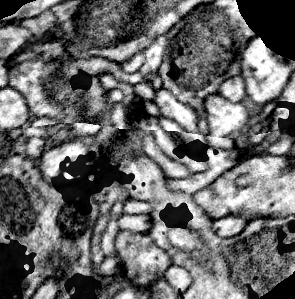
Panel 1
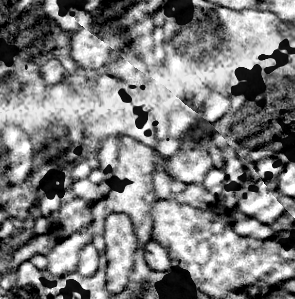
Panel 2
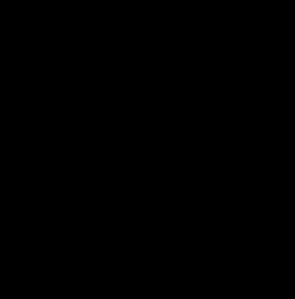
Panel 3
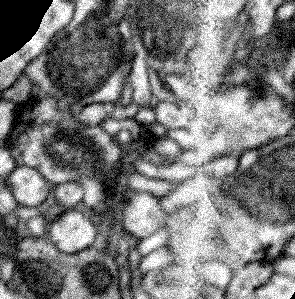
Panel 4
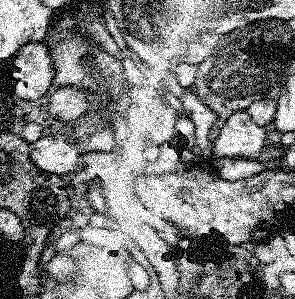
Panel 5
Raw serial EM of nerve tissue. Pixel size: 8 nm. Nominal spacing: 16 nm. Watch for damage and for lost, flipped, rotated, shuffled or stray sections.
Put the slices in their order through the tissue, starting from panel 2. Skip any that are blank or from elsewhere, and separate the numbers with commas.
2, 5, 1, 4

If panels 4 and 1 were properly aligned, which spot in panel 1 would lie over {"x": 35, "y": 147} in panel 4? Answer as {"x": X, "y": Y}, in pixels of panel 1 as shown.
{"x": 32, "y": 76}

